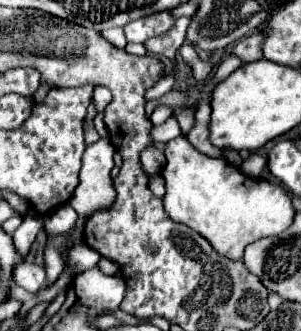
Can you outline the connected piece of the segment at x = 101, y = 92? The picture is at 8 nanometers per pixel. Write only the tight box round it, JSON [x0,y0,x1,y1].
[94,86,112,112]

